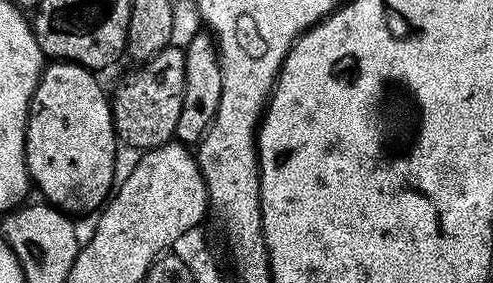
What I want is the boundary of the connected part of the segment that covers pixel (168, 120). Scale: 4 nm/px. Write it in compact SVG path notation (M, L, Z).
M172 45L161 49L148 59L146 63L138 64L119 83L115 95L110 96L111 117L115 121L115 134L120 144L128 143L131 147L136 147L136 152L152 151L155 147L160 147L175 139L177 129L177 117L181 117L181 101L185 97L185 57L184 48Z

